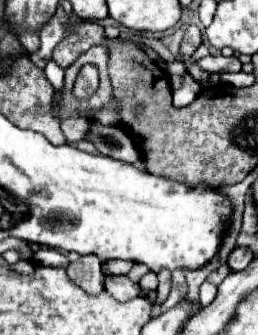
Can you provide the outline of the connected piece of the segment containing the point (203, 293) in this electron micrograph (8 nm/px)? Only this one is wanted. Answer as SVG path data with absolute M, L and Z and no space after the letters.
M204 281L202 287L200 287L200 307L206 307L210 305L214 299L216 299L216 285L212 285L210 281Z

